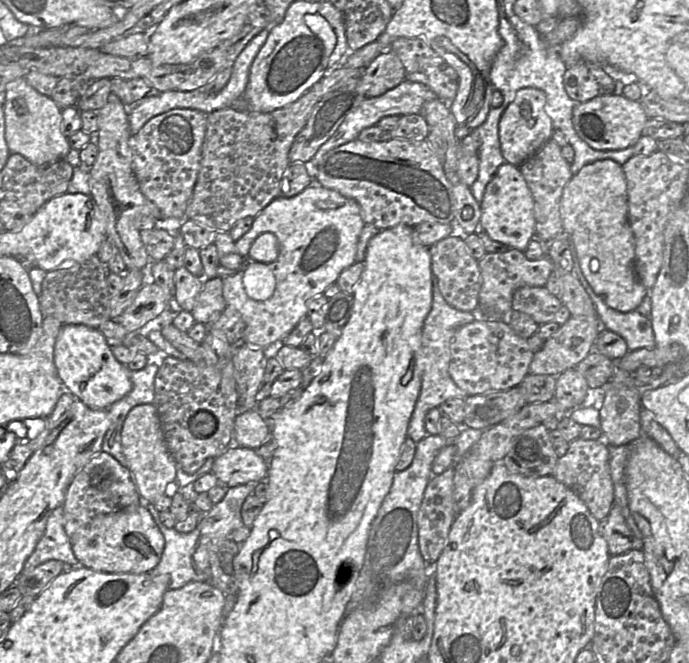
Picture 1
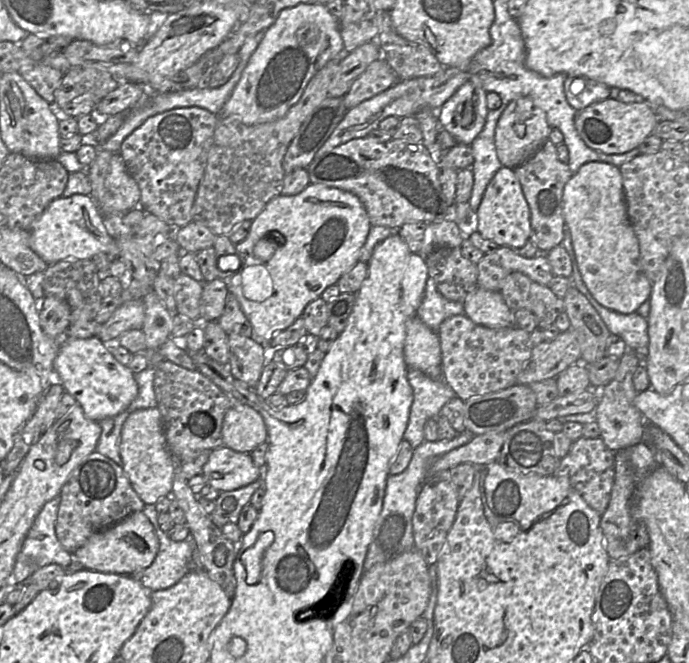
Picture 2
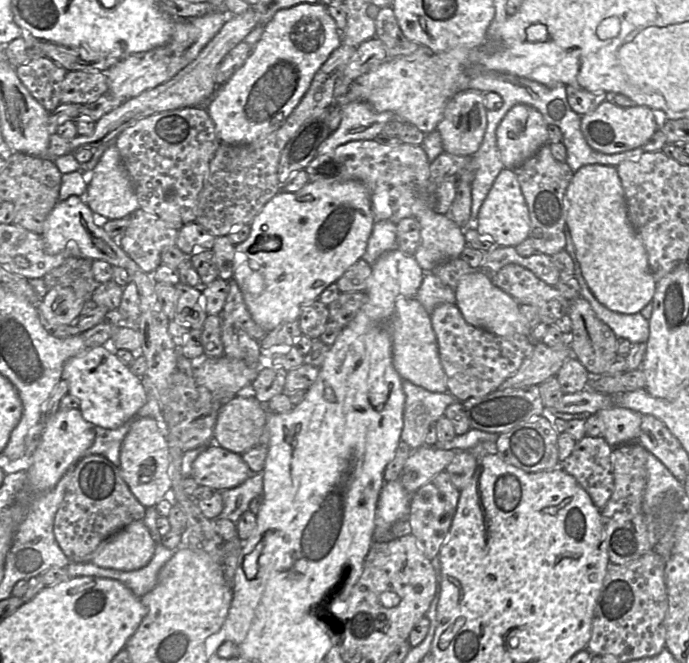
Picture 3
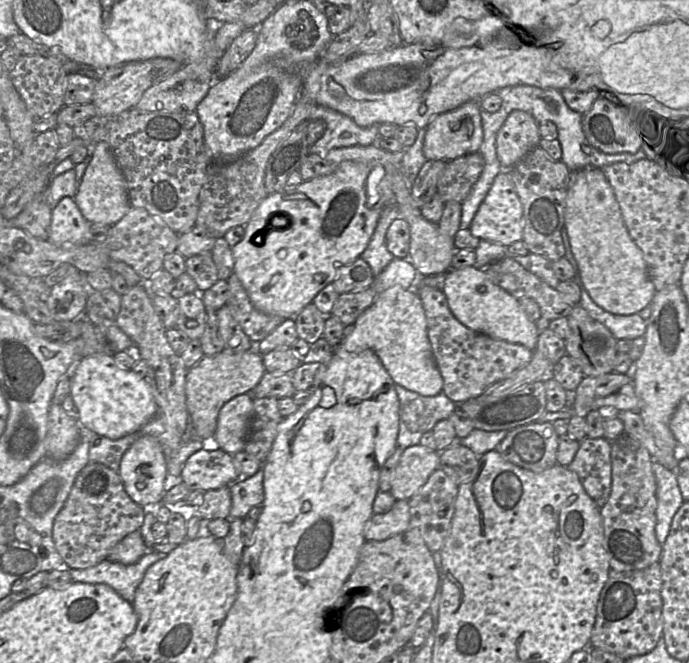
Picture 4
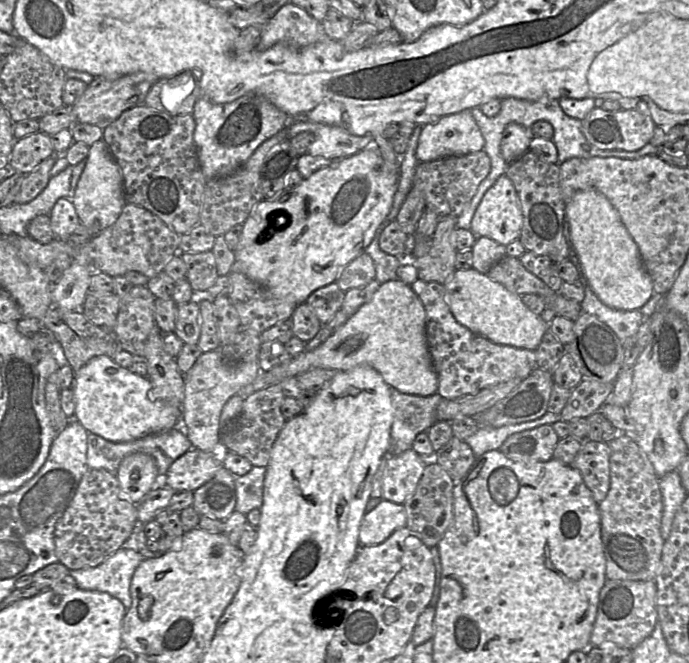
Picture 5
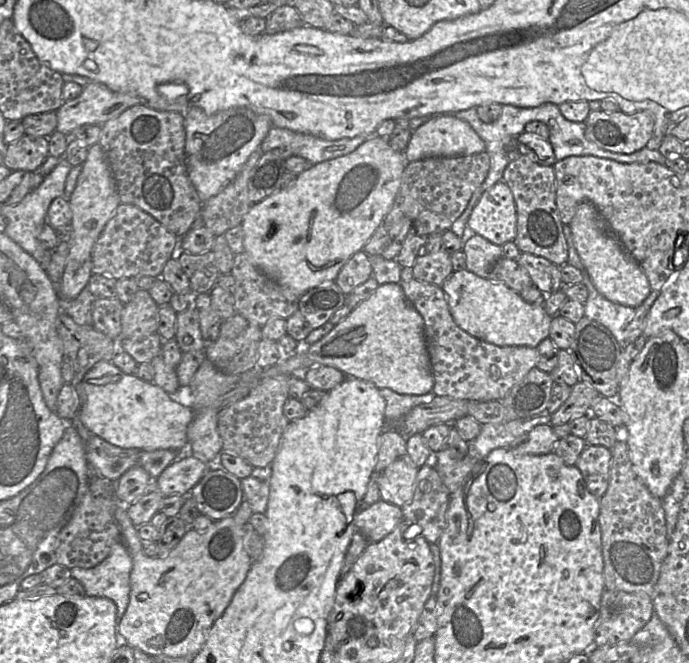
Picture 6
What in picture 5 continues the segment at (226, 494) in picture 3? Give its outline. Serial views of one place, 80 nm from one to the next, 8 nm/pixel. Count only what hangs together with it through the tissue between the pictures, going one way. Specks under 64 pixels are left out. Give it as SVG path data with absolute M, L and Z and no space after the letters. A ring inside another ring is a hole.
M253 466L245 475L235 477L236 505L235 511L245 515L263 503L266 467Z

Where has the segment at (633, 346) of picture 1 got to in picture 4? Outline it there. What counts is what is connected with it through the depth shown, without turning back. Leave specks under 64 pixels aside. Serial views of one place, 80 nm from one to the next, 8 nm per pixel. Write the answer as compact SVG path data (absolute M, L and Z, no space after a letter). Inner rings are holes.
M578 268L573 280L578 283L581 289L581 305L593 318L609 328L614 336L619 339L635 339L645 336L647 320L640 313L622 315L615 314L599 306L590 296L582 282L580 268Z

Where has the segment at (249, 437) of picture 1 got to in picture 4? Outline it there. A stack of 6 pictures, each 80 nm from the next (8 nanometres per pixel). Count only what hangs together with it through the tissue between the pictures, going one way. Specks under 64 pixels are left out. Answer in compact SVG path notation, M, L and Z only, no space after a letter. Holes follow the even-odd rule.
M250 393L240 394L220 409L214 438L231 455L244 451L254 417L253 399Z

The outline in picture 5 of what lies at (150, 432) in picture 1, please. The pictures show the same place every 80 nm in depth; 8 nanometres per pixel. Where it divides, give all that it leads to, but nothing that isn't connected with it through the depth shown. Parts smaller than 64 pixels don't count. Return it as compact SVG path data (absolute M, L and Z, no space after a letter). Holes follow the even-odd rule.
M134 453L126 456L120 463L117 479L129 500L136 503L152 489L158 475L152 456Z

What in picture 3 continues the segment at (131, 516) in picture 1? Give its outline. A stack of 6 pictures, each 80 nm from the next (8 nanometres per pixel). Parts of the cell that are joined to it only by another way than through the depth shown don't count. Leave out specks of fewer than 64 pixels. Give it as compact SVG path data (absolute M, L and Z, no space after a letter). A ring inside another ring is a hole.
M136 520L106 539L90 562L102 568L138 570L150 562L155 547L143 520Z

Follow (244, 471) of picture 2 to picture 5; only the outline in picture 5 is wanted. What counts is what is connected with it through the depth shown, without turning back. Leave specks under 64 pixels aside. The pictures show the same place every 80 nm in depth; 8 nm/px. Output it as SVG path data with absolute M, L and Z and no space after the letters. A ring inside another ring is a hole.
M192 448L177 458L169 467L166 485L176 492L195 491L223 468L213 452Z

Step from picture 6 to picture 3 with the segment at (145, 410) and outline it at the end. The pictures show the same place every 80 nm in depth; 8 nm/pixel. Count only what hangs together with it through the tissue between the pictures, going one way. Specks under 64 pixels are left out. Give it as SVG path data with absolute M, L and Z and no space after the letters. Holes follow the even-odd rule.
M110 345L93 347L70 358L63 367L62 379L68 383L68 394L78 399L82 417L106 429L116 429L123 425L147 400L142 377L135 375L120 361Z

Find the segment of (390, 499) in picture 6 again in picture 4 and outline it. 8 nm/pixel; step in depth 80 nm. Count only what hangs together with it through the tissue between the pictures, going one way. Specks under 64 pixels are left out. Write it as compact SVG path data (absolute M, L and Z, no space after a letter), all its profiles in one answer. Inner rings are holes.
M420 444L406 447L393 473L389 492L396 500L409 500L439 467L439 451Z

